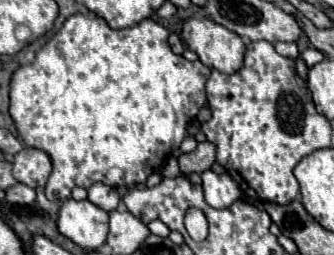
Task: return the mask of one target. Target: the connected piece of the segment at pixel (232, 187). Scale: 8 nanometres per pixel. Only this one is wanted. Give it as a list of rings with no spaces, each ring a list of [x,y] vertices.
[[[206,170],[202,174],[202,186],[206,194],[206,204],[212,208],[228,208],[234,200],[240,198],[238,184],[226,174],[216,174],[214,170]]]

